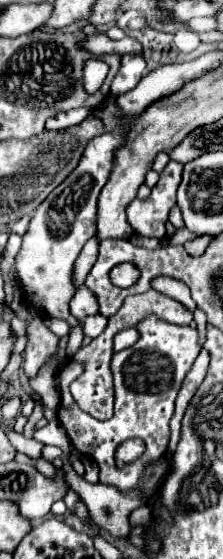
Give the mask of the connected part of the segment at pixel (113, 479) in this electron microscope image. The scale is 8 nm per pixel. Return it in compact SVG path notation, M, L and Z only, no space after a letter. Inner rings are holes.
M148 315L140 325L140 341L120 353L114 353L112 357L112 375L114 375L114 391L116 391L116 401L114 401L114 417L108 421L98 421L92 415L84 413L72 399L68 387L74 379L82 375L82 365L76 365L68 361L62 367L60 373L60 397L62 405L58 411L58 419L62 427L66 429L72 445L76 451L92 461L98 463L100 467L100 483L104 485L114 485L118 491L128 493L144 477L144 471L150 465L156 465L168 449L170 441L170 419L174 415L174 401L180 391L180 385L194 365L200 347L198 347L198 331L186 325L168 325L166 321L160 321L158 317ZM130 437L140 437L146 443L144 455L126 465L124 469L112 469L114 463L114 449L130 439Z

